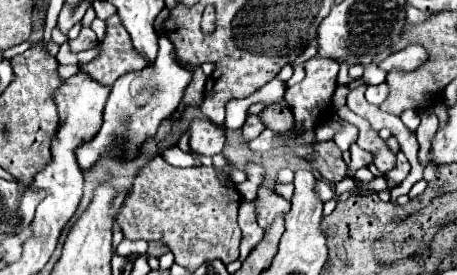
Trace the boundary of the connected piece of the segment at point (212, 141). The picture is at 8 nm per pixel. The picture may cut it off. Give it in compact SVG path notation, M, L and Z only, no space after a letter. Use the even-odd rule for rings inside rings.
M194 120L190 128L190 148L200 156L220 154L224 148L224 130L208 120Z

